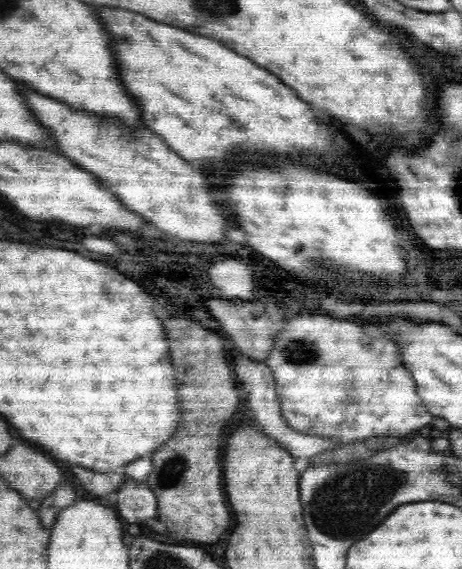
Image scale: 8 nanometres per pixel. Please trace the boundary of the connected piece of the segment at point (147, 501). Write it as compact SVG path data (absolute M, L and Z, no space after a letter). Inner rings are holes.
M127 478L117 491L116 506L120 511L120 517L128 525L142 525L147 521L157 520L157 498L155 492L147 485L147 481L138 482L133 478Z

